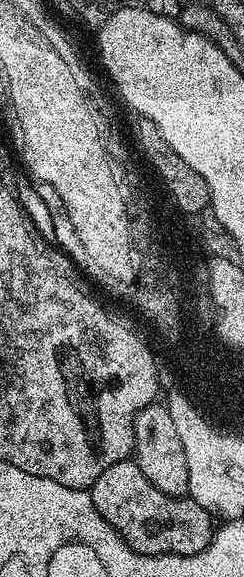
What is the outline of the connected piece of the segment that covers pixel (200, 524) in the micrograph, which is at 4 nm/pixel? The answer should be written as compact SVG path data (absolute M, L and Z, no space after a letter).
M128 457L109 465L95 484L90 487L91 500L113 525L113 529L133 549L142 555L196 555L211 543L213 516L197 501L187 495L161 493L145 473L137 466L134 458Z

